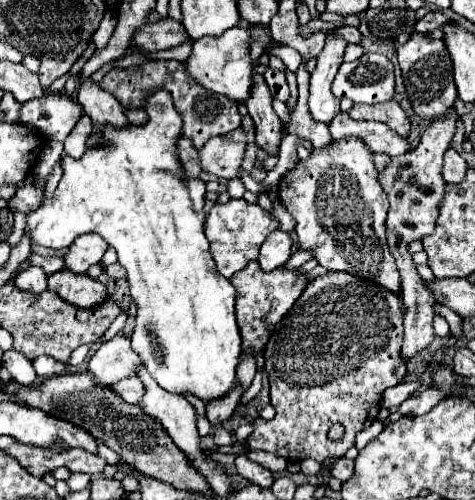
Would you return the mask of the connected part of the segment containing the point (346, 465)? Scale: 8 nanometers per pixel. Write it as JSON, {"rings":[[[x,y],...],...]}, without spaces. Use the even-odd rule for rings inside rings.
{"rings":[[[341,457],[341,459],[339,459],[337,463],[335,463],[333,471],[331,471],[331,475],[333,475],[335,479],[339,479],[341,483],[349,481],[349,479],[353,477],[353,473],[355,473],[355,467],[353,467],[353,461],[351,461],[351,459],[347,459],[347,457]]]}

